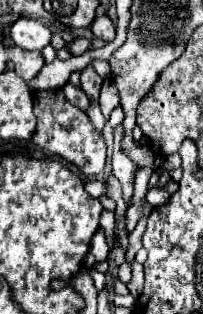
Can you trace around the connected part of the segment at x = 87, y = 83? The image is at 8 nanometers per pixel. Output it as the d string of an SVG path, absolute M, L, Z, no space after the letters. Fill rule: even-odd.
M88 65L88 67L80 73L80 89L82 89L90 99L98 99L100 87L102 87L102 77L94 71L92 65Z

